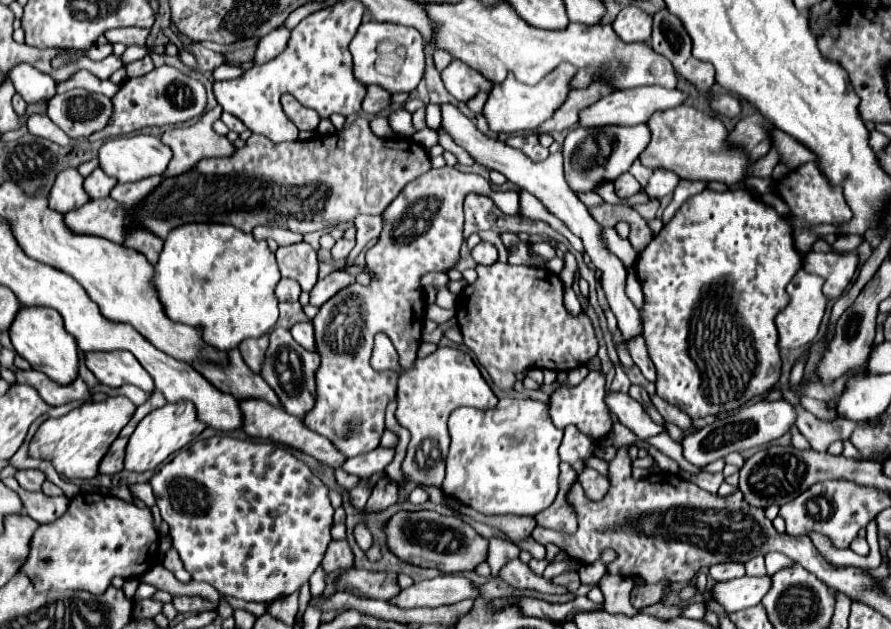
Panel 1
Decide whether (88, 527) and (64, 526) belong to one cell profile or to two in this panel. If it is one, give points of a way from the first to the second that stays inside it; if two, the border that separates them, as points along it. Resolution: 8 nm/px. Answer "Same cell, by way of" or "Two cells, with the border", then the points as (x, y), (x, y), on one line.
Same cell, by way of (76, 531)

